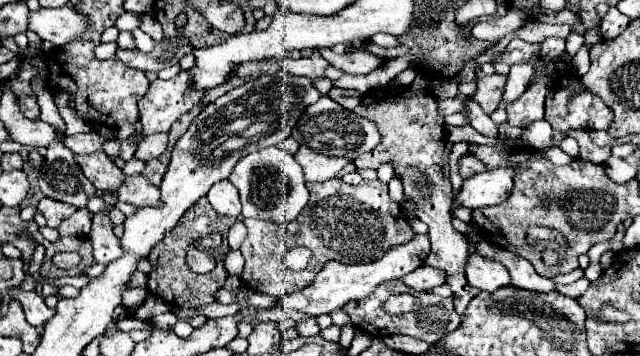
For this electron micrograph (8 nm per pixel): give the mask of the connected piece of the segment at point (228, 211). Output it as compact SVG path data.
M226 179L216 183L208 191L206 199L218 215L228 215L228 217L240 215L240 197L236 195L236 187L232 187L232 183L228 183Z

